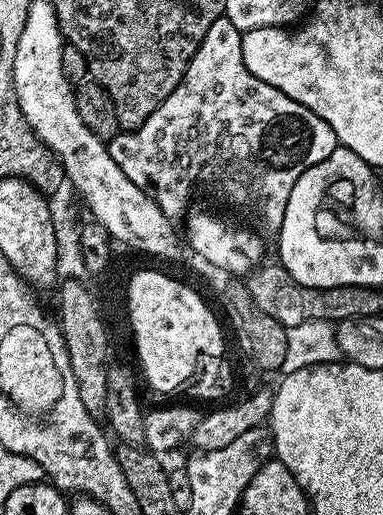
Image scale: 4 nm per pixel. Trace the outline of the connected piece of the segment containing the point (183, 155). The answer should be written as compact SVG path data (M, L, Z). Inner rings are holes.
M224 17L216 19L211 25L211 29L207 29L199 49L193 54L189 68L185 70L185 76L179 81L179 85L175 90L161 102L159 109L155 109L155 113L151 113L151 117L147 117L147 121L143 121L143 125L139 125L133 131L121 131L114 139L108 140L107 146L115 164L119 165L120 169L123 169L123 173L143 193L149 195L157 203L159 209L165 215L177 217L177 215L183 214L182 216L184 216L186 214L185 206L188 205L189 198L193 195L193 186L196 183L202 183L203 186L210 187L219 198L226 199L231 206L246 211L258 223L256 226L262 232L273 231L273 233L277 233L280 232L283 225L283 213L287 213L287 201L291 201L291 189L295 189L295 181L299 181L299 177L303 177L303 173L307 173L307 169L311 169L311 165L319 165L319 161L327 158L339 144L331 125L327 125L327 121L323 121L323 117L319 117L311 109L299 105L299 101L287 97L287 93L267 85L267 81L259 81L259 77L255 77L251 73L251 69L247 69L247 65L243 65L241 37L242 32L237 31L235 25L231 25L229 19Z

